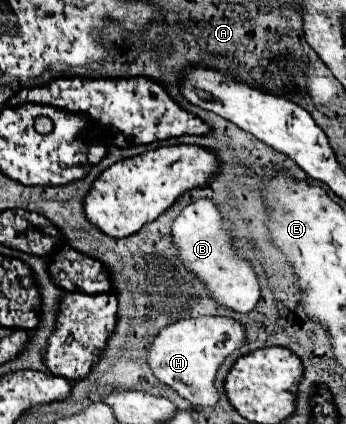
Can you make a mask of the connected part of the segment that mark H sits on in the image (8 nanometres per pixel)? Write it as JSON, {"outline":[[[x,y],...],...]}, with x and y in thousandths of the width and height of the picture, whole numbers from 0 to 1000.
{"outline":[[[575,745],[523,750],[477,769],[431,811],[425,858],[442,887],[494,910],[517,934],[546,943],[558,958],[621,958],[633,929],[621,920],[621,882],[645,849],[708,807],[708,774],[673,750],[639,745]]]}

